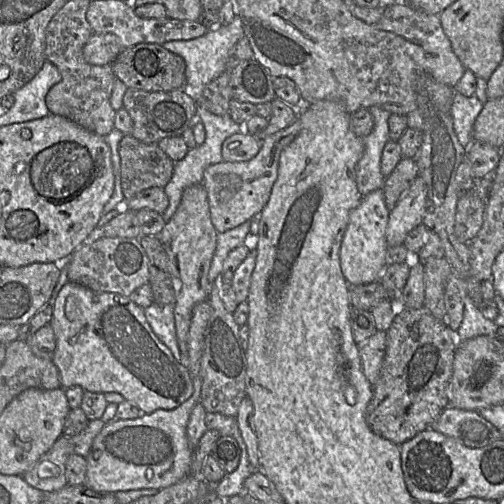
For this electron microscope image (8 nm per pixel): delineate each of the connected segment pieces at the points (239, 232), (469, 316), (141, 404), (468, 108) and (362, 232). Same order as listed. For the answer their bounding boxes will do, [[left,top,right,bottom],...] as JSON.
[[208,220,251,284],[455,295,498,346],[49,281,194,414],[451,92,484,148],[340,189,390,286]]

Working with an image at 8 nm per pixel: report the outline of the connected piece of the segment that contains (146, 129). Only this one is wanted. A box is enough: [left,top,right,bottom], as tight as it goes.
[123,88,197,143]

